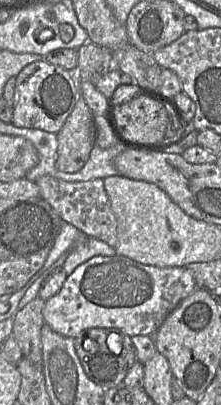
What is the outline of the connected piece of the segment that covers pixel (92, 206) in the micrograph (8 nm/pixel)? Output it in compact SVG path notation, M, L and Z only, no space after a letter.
M45 175L39 177L35 183L40 190L40 197L56 211L63 221L89 237L99 239L113 248L117 246L117 220L112 212L103 179L73 183Z

